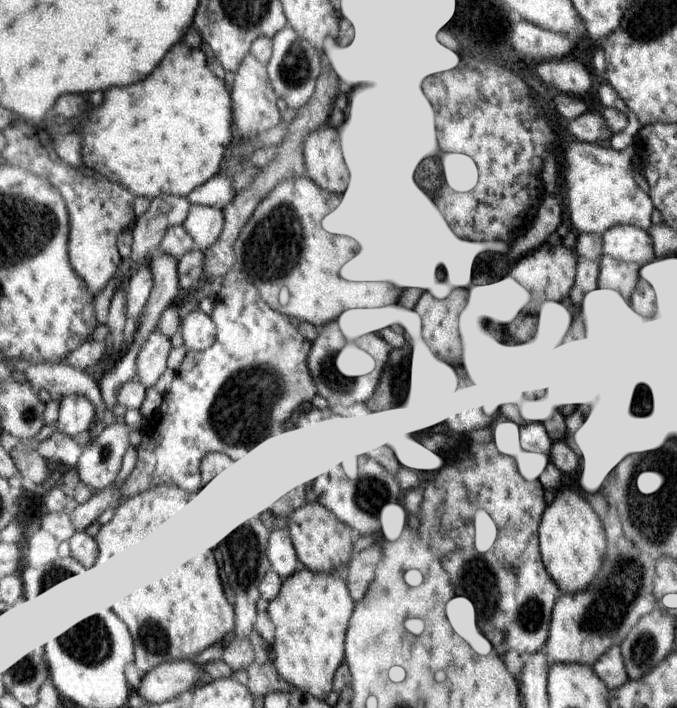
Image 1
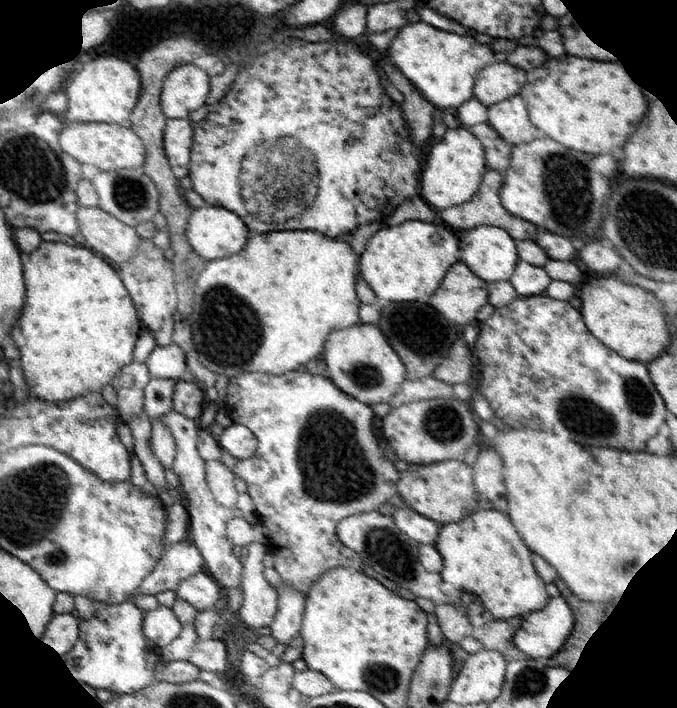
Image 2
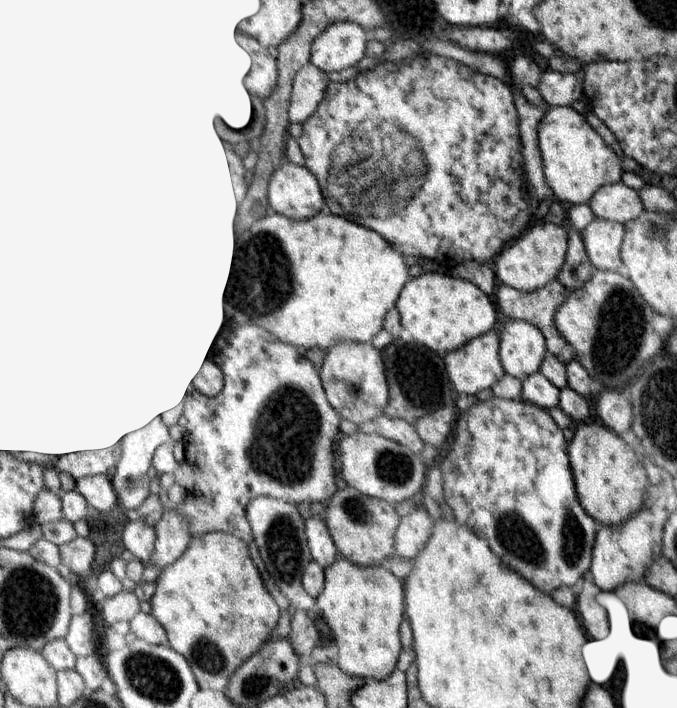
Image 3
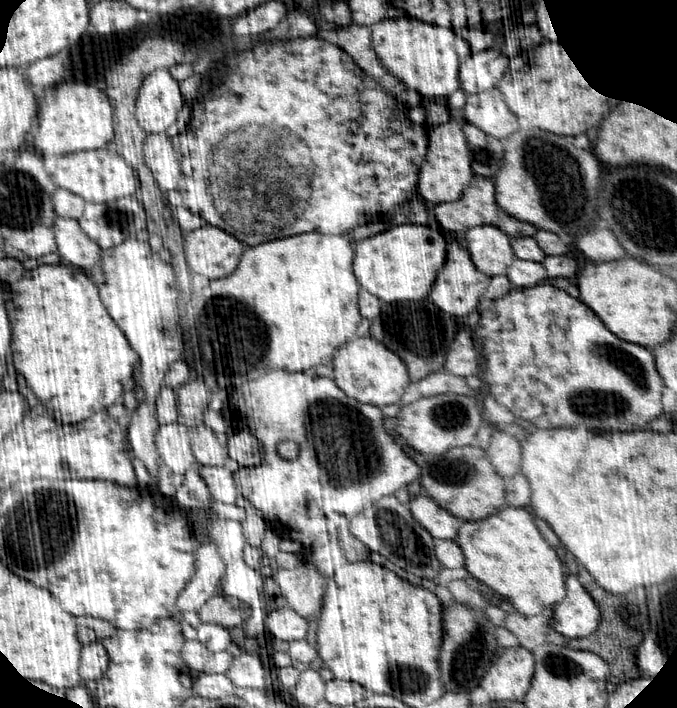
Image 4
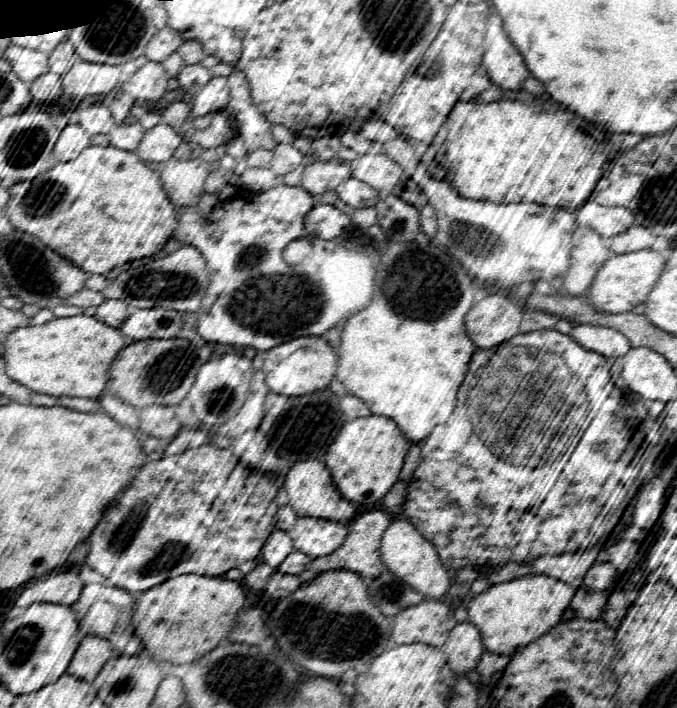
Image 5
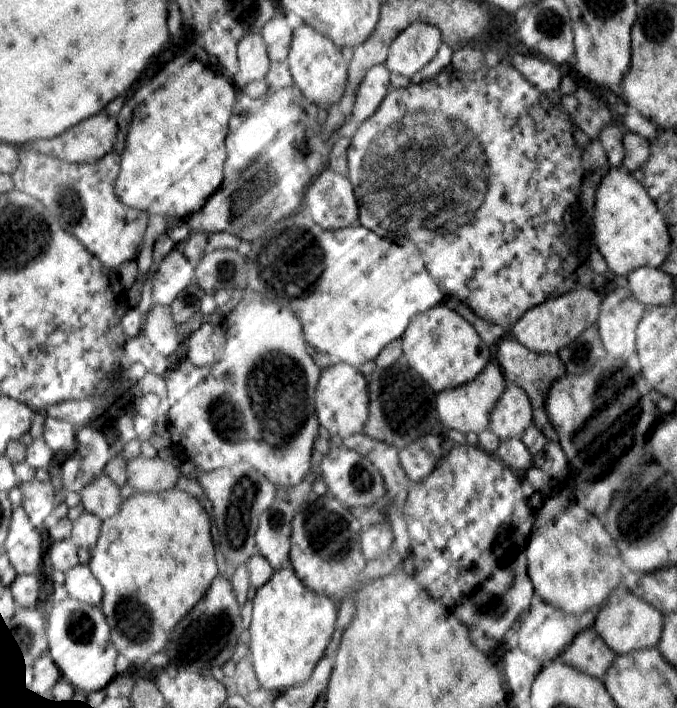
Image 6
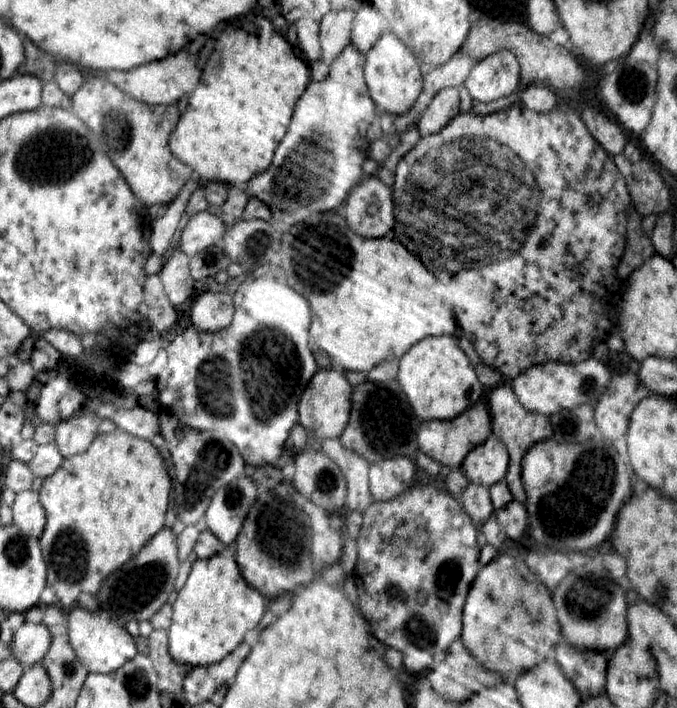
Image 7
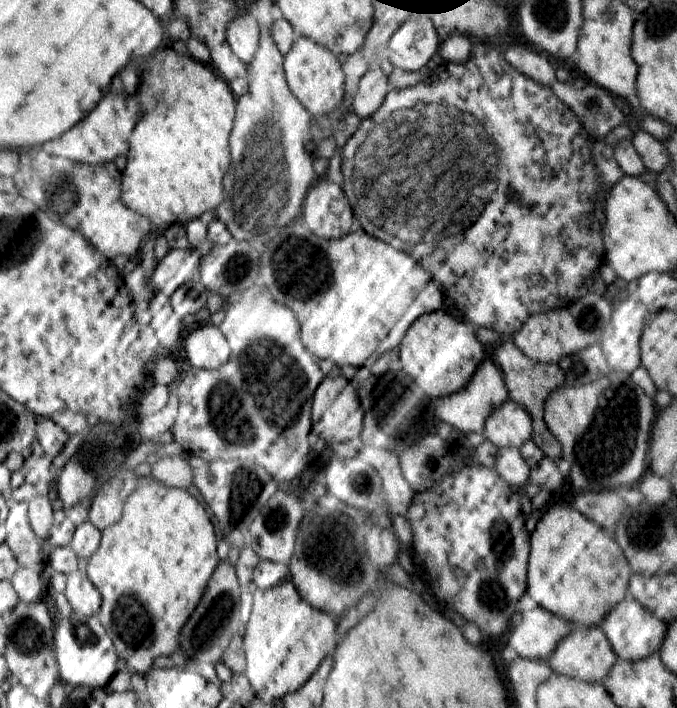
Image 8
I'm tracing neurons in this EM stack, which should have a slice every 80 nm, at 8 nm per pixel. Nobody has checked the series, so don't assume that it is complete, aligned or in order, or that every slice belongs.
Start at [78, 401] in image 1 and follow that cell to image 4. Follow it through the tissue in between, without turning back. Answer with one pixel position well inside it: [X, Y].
[218, 610]

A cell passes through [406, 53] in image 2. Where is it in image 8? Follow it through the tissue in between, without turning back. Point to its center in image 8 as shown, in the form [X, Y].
[642, 235]

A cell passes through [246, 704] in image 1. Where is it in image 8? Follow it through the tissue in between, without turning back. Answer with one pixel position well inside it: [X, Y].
[183, 700]

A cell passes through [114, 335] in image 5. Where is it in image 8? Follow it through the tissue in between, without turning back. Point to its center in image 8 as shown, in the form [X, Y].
[286, 639]

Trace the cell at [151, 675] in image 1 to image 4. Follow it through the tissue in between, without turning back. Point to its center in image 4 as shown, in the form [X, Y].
[470, 642]

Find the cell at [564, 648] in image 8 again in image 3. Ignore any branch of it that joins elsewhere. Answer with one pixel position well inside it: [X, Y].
[664, 576]

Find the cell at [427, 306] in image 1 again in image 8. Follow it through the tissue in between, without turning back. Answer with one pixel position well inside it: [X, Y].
[438, 352]

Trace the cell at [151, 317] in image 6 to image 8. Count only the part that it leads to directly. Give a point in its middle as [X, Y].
[166, 324]

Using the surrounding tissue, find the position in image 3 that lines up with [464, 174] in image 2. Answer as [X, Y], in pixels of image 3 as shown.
[539, 262]

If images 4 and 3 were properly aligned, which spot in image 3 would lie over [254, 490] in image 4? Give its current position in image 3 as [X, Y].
[191, 416]

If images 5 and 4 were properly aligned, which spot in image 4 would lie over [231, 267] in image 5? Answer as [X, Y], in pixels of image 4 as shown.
[340, 492]

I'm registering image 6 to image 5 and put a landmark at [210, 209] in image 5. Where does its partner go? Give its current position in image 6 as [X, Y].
[173, 455]

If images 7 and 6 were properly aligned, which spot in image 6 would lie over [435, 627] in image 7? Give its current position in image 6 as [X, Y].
[504, 591]

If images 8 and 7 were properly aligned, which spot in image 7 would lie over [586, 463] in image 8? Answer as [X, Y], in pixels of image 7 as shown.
[548, 525]

